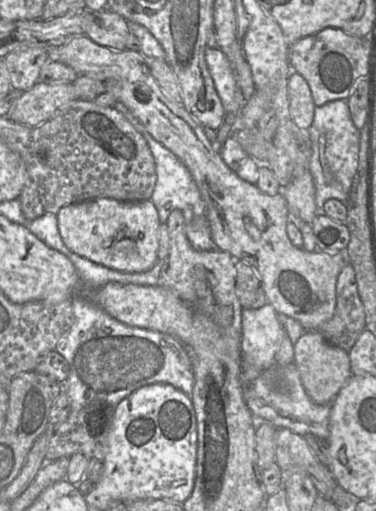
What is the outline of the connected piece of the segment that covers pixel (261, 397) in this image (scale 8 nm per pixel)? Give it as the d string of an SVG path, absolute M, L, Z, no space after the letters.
M294 363L278 368L278 373L282 380L281 388L274 387L272 382L274 371L271 370L263 372L251 382L243 382L244 400L256 421L266 421L275 428L287 428L301 436L312 434L328 441L331 404L318 405L309 398Z

